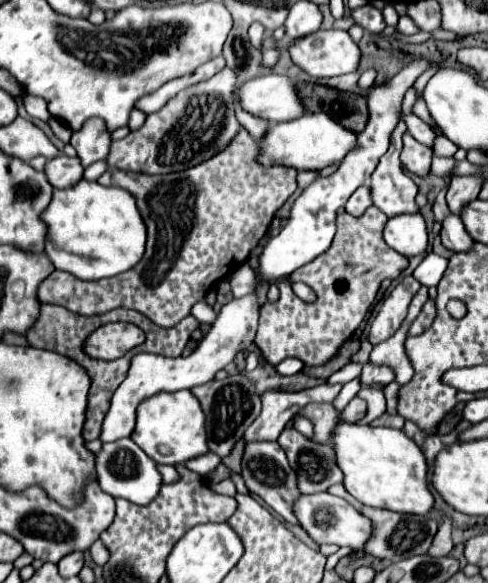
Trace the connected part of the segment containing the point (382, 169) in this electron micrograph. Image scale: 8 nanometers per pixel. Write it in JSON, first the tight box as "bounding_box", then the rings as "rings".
{"bounding_box":[371,113,419,217],"rings":[[[401,113],[397,127],[391,133],[389,149],[381,157],[377,169],[371,175],[373,205],[383,209],[387,217],[397,217],[399,213],[419,213],[419,205],[415,201],[417,185],[413,183],[411,177],[403,173],[401,161],[399,161],[399,153],[403,147],[401,137],[405,131],[407,131],[407,125]]]}

